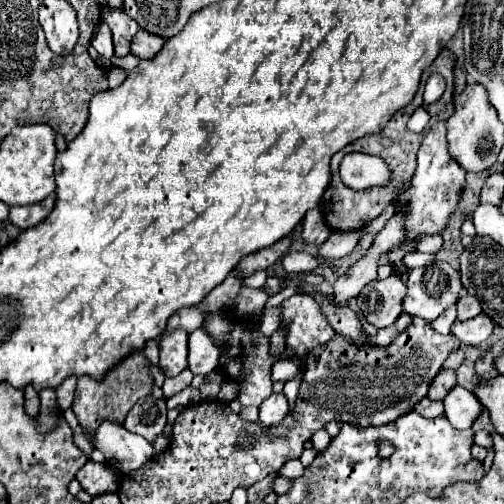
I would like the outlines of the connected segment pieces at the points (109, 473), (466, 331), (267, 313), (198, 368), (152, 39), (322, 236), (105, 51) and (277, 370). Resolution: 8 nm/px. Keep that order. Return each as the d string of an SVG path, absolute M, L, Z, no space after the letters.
M86 462L76 474L80 486L94 498L100 494L116 492L120 488L120 472L116 472L110 464Z
M478 314L476 318L470 318L470 320L456 320L452 324L452 334L462 342L462 344L472 344L472 346L478 346L480 342L484 342L494 330L494 324L492 320L486 316L486 314Z
M280 306L266 308L260 320L260 332L264 336L272 336L278 330L278 326L280 326Z
M194 330L190 334L190 344L188 344L188 368L192 374L210 374L218 368L218 358L220 358L220 348L214 344L214 340L202 330Z
M138 30L138 34L130 44L130 52L138 58L154 58L160 52L162 44L164 44L164 38L148 34L146 30Z
M318 208L308 210L304 216L304 222L302 222L304 242L320 246L328 240L328 236L330 236L330 228L328 228L328 224L324 224L324 214Z
M102 22L94 34L94 40L92 40L92 46L98 50L100 56L104 58L112 58L114 54L114 46L112 46L112 32L110 28Z
M294 358L294 360L278 360L274 366L272 366L272 380L290 380L294 374L300 372L300 362Z

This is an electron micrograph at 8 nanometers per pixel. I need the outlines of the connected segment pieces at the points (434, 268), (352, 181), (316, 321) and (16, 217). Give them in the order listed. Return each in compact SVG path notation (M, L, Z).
M436 260L430 266L414 268L406 286L408 292L402 302L404 312L428 322L440 316L448 306L454 306L462 292L460 272L442 260Z
M346 154L340 164L340 178L346 186L354 190L364 190L368 186L380 186L390 180L390 170L386 162L370 154Z
M294 294L282 302L284 316L282 326L286 326L286 346L300 356L304 350L324 346L332 338L332 326L320 312L314 298L306 294Z
M54 194L48 196L46 200L38 202L38 204L12 206L8 222L16 224L22 230L26 230L26 228L32 228L32 226L40 224L40 220L44 220L48 216L48 212L52 212L52 208L54 208Z

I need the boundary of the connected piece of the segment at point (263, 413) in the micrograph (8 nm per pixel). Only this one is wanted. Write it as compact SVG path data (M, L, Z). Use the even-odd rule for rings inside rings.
M284 392L268 396L268 400L264 400L264 404L260 404L260 420L264 426L274 426L278 424L284 416L288 414L288 400L284 396Z

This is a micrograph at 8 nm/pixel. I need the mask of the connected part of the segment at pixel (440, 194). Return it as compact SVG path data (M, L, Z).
M438 122L422 140L422 146L418 150L418 166L414 176L410 178L408 186L400 192L396 200L396 208L404 210L406 214L406 228L404 228L404 244L392 248L392 252L386 254L386 258L392 262L392 268L396 274L406 276L408 268L402 262L402 258L416 250L416 238L424 234L442 234L448 226L448 218L454 214L456 204L460 200L460 192L466 184L466 170L456 164L448 156L446 150L446 122Z

